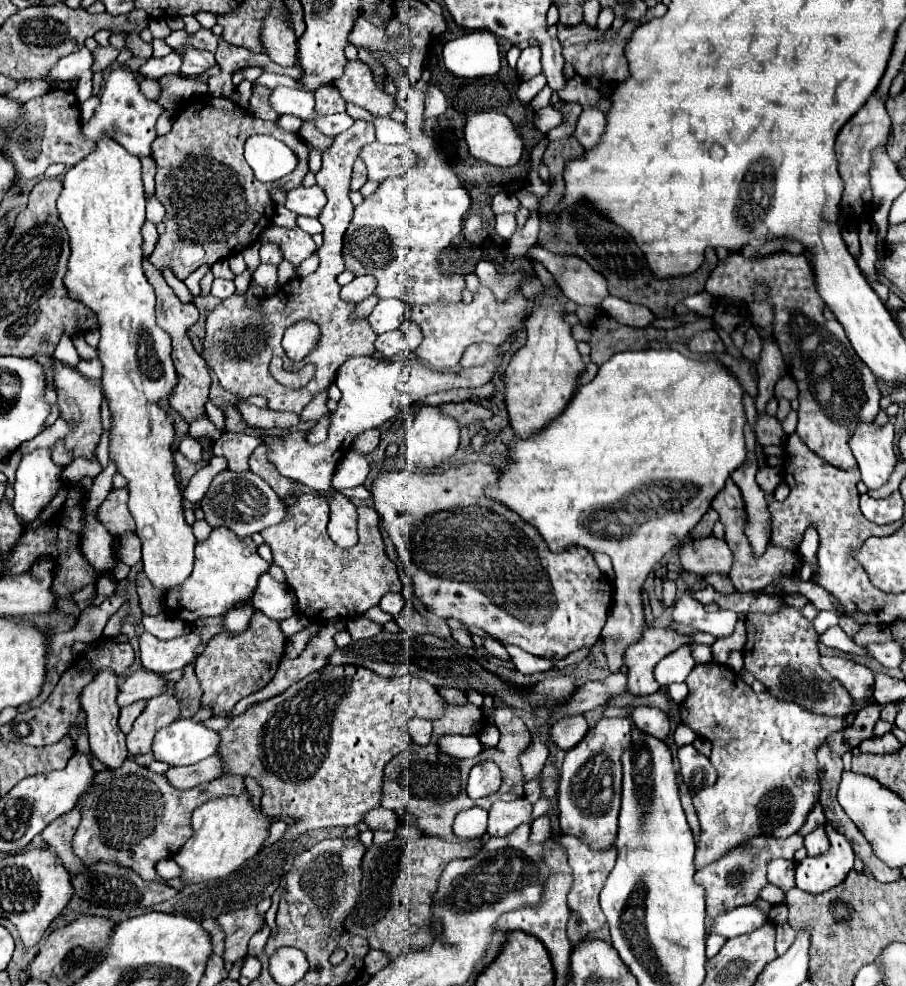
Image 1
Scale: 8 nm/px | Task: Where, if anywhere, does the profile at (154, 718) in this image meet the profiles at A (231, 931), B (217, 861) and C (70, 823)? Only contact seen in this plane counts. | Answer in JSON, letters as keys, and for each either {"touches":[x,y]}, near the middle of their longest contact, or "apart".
{"A":"apart","B":"apart","C":"apart"}

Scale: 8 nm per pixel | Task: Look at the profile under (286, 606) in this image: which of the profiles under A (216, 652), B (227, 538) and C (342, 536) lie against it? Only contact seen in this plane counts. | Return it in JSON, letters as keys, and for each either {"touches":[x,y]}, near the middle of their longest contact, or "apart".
{"A":{"touches":[266,615]},"B":{"touches":[257,585]},"C":"apart"}

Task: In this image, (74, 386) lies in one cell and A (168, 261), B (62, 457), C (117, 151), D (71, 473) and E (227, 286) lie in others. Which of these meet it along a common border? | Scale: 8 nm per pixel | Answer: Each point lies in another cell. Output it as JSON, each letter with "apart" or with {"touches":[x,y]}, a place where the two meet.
{"A":"apart","B":{"touches":[68,449]},"C":{"touches":[101,390]},"D":{"touches":[84,459]},"E":"apart"}

